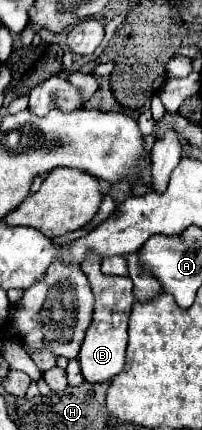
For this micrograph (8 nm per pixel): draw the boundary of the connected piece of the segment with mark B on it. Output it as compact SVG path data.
M89 257L89 261L81 265L85 275L89 277L89 283L95 295L93 321L91 321L91 327L87 329L87 335L81 345L81 353L79 353L81 371L89 383L109 381L117 373L123 371L125 349L127 349L127 321L129 321L131 307L133 307L133 291L131 291L133 283L129 281L129 277L103 275L99 269L99 259L101 257Z

